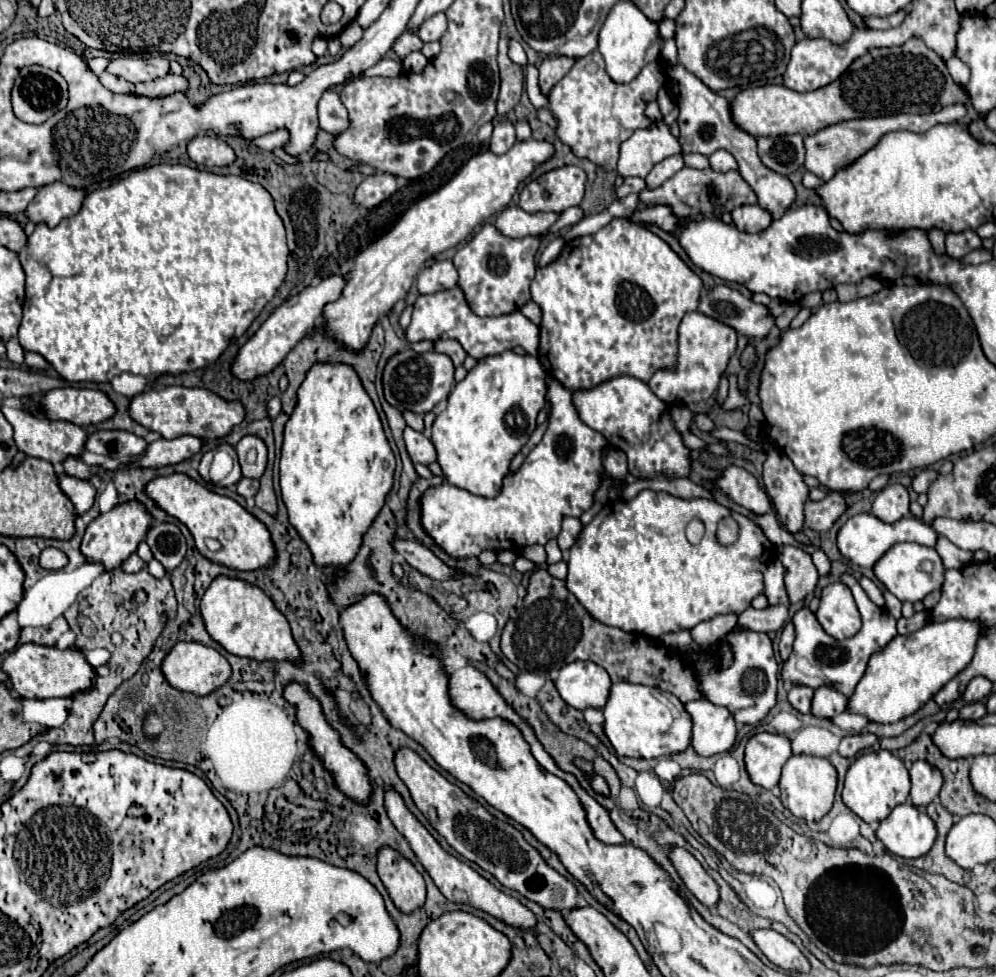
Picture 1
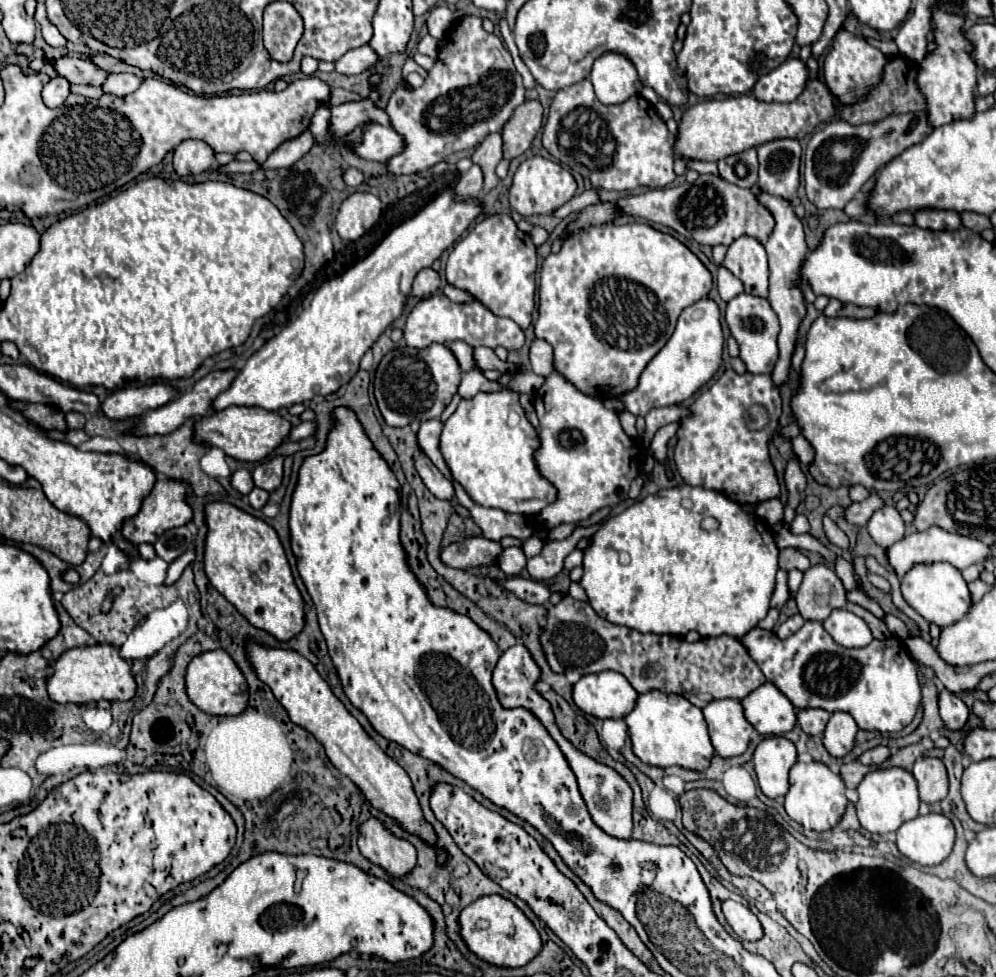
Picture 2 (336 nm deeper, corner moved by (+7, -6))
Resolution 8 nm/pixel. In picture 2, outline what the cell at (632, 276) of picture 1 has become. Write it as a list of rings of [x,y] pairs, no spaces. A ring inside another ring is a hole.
[[[632,222],[632,224],[600,224],[600,226],[590,226],[590,228],[582,228],[582,230],[574,230],[574,234],[570,234],[564,244],[562,250],[558,254],[550,254],[540,270],[540,286],[538,286],[538,296],[540,296],[540,304],[538,304],[538,320],[534,324],[534,332],[536,338],[546,340],[552,348],[554,348],[554,368],[558,374],[562,374],[570,384],[574,384],[580,392],[606,400],[606,398],[616,398],[622,396],[630,390],[634,390],[638,386],[640,374],[642,370],[648,366],[648,362],[658,354],[658,350],[668,342],[668,338],[674,332],[676,320],[680,316],[680,312],[688,306],[692,306],[694,302],[702,300],[708,296],[708,292],[712,290],[712,276],[706,270],[706,266],[682,244],[678,242],[674,236],[664,234],[654,230],[648,224],[640,224],[640,222]]]

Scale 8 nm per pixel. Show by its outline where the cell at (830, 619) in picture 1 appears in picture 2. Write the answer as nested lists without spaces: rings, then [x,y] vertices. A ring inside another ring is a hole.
[[[842,608],[832,610],[832,614],[822,624],[824,630],[834,638],[834,642],[844,648],[862,648],[868,646],[874,638],[862,618]]]

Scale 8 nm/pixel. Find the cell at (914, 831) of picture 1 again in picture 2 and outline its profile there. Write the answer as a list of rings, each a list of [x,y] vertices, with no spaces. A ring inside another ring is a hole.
[[[944,814],[916,816],[896,830],[900,854],[922,866],[940,864],[954,846],[954,826]]]

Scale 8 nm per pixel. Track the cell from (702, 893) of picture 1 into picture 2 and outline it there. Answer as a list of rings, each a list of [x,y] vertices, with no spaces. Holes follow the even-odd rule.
[[[724,900],[722,912],[726,916],[726,922],[732,926],[732,930],[738,934],[740,940],[760,940],[762,938],[762,926],[748,906],[734,902],[734,900]]]

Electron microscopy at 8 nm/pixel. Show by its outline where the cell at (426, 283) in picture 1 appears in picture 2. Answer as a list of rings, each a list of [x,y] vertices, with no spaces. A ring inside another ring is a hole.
[[[424,268],[424,270],[420,270],[418,276],[414,278],[412,296],[416,296],[416,298],[426,298],[426,296],[436,294],[438,288],[440,288],[440,276],[438,276],[438,272],[434,272],[432,268]]]

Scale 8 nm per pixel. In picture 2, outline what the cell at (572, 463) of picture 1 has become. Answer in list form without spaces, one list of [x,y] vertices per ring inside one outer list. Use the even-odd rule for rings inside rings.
[[[552,372],[534,394],[540,420],[540,446],[534,452],[538,472],[554,484],[558,498],[532,520],[546,530],[560,524],[578,524],[604,506],[626,502],[630,482],[638,474],[638,444],[632,444],[618,422],[618,414],[606,410],[598,398],[580,394],[568,380]],[[634,458],[634,470],[632,470]]]

